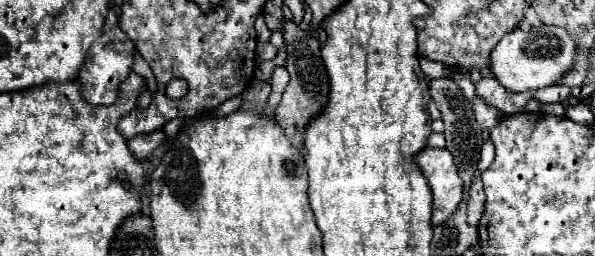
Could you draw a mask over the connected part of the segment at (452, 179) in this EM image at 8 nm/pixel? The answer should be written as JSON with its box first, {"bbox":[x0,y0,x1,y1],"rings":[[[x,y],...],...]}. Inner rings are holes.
{"bbox":[413,148,463,224],"rings":[[[423,148],[413,156],[433,194],[433,218],[431,224],[443,224],[451,212],[457,210],[463,194],[463,180],[457,174],[453,156],[445,148]]]}

